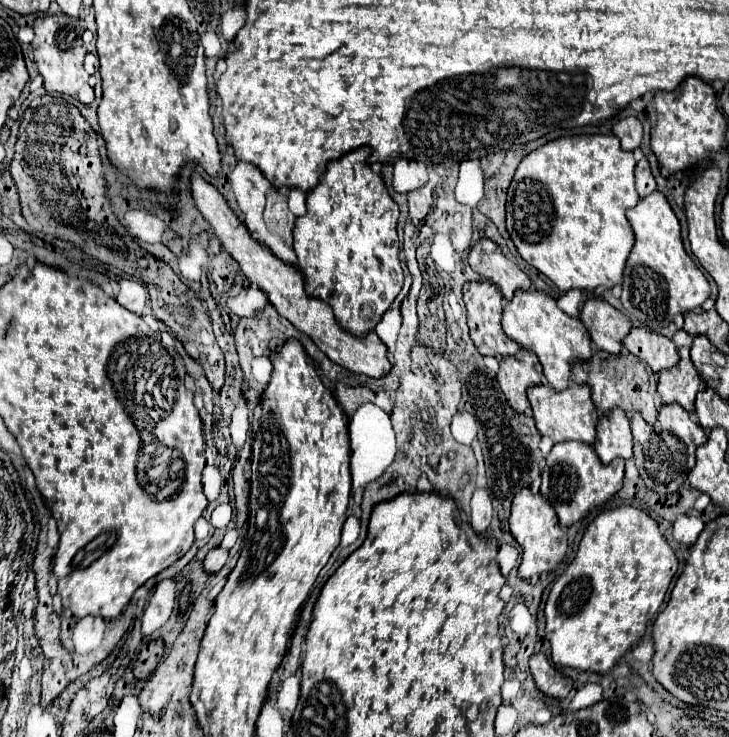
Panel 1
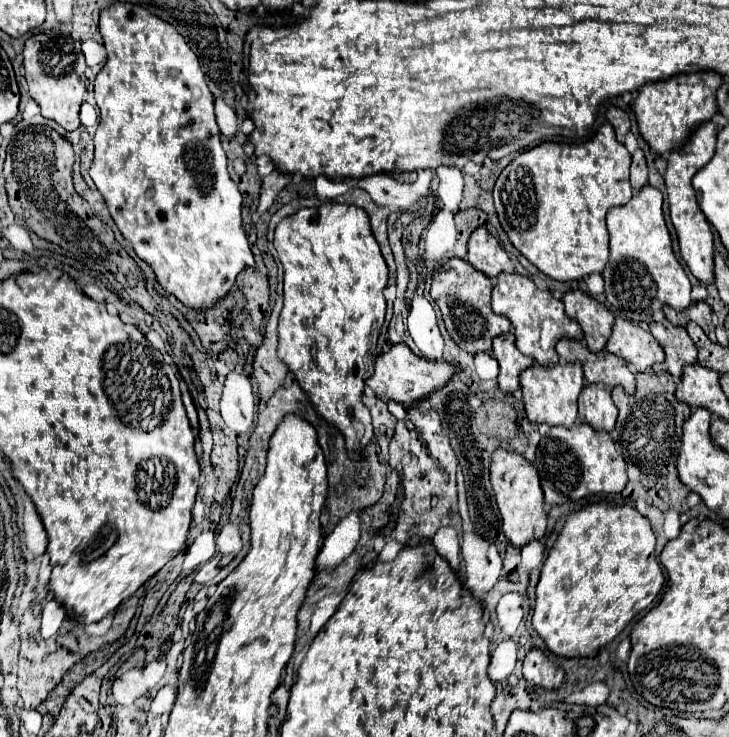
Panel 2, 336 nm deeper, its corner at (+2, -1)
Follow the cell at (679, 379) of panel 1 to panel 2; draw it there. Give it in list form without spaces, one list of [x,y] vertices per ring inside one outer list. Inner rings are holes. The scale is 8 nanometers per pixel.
[[[667,320],[651,322],[649,328],[651,328],[651,334],[655,336],[655,340],[665,350],[667,372],[675,380],[679,380],[683,366],[697,362],[697,348],[695,348],[693,340],[689,338],[689,334],[683,326],[673,326]]]

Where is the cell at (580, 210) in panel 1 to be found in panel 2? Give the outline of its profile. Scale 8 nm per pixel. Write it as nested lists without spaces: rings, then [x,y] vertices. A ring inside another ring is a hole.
[[[605,122],[597,134],[581,144],[543,142],[531,150],[521,152],[499,174],[493,198],[499,214],[499,222],[507,232],[511,244],[541,272],[553,280],[569,282],[583,280],[593,272],[603,272],[609,260],[609,236],[605,226],[605,214],[611,206],[625,206],[631,200],[629,184],[631,154],[617,142],[613,126]]]

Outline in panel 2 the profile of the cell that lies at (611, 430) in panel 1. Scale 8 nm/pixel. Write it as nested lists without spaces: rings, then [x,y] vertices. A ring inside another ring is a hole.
[[[587,384],[579,394],[579,418],[595,430],[611,432],[617,420],[617,408],[611,392],[603,384]]]

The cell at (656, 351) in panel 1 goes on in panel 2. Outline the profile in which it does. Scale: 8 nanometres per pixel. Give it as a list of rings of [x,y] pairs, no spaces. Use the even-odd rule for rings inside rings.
[[[621,318],[615,320],[613,332],[607,340],[605,350],[631,362],[631,366],[637,372],[645,372],[655,362],[665,360],[665,354],[659,348],[659,342],[653,338],[651,332],[631,324],[629,320],[621,320]]]

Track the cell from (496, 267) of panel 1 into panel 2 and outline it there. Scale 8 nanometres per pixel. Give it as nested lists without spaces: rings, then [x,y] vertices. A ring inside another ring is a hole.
[[[479,226],[477,230],[473,230],[467,242],[467,250],[469,250],[467,260],[473,264],[473,268],[487,274],[491,280],[501,272],[515,272],[507,252],[487,232],[485,226]]]

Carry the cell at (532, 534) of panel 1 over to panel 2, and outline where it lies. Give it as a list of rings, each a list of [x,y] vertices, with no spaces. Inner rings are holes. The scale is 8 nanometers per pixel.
[[[495,450],[491,454],[491,488],[503,518],[503,532],[517,548],[531,540],[539,540],[547,528],[547,514],[543,510],[543,490],[539,486],[539,474],[533,462],[525,460],[517,452]]]

